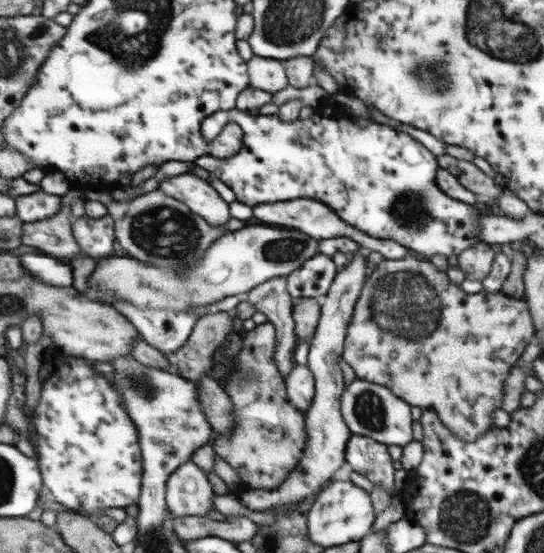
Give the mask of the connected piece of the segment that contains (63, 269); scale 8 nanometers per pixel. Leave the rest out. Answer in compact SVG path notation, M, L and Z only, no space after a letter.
M24 254L22 257L24 265L38 277L38 280L56 285L56 287L73 285L73 270L69 261L43 254Z

